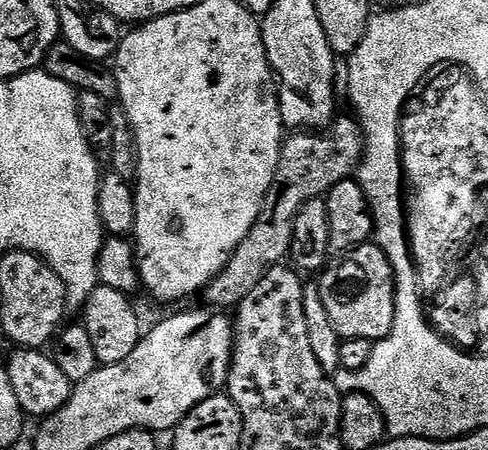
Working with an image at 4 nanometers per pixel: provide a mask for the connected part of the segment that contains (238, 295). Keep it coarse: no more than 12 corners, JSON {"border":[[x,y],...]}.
{"border":[[358,119],[292,135],[259,220],[206,289],[238,308],[290,256],[297,213],[359,170]]}

